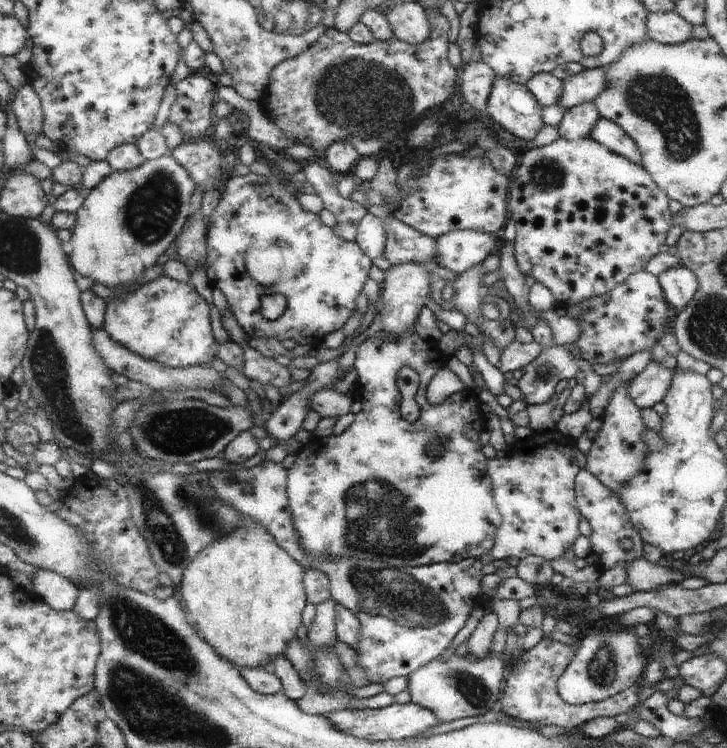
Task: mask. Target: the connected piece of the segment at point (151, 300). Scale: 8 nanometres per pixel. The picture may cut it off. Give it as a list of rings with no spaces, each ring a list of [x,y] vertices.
[[[161,275],[136,291],[106,298],[104,329],[135,354],[173,368],[212,362],[219,352],[209,319],[209,304],[190,282]]]

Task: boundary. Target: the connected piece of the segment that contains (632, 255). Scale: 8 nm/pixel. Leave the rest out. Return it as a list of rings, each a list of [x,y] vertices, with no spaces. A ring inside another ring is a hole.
[[[591,135],[580,139],[566,139],[559,137],[546,147],[535,146],[525,151],[518,158],[518,164],[511,172],[513,177],[509,189],[508,207],[510,210],[509,218],[516,223],[516,237],[514,242],[515,258],[518,270],[524,276],[532,276],[537,282],[545,284],[555,295],[559,306],[567,308],[568,306],[601,296],[611,292],[616,286],[623,284],[632,274],[639,271],[645,271],[647,262],[659,252],[659,246],[665,240],[665,234],[671,226],[671,214],[667,209],[668,195],[653,182],[652,175],[643,166],[633,162],[629,157],[616,153],[608,146],[597,142]]]

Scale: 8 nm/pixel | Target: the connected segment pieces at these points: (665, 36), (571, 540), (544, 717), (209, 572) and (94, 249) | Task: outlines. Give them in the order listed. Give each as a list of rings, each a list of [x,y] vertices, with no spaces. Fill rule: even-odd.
[[[675,11],[648,12],[649,36],[665,45],[677,44],[691,39],[691,25]]]
[[[565,438],[559,444],[543,444],[543,446],[527,447],[521,452],[495,456],[488,459],[488,473],[493,483],[493,498],[497,508],[502,514],[500,529],[496,532],[495,544],[490,555],[494,559],[527,558],[534,554],[546,560],[557,560],[564,557],[567,551],[571,551],[576,540],[581,536],[579,524],[581,524],[580,508],[576,495],[576,478],[579,472],[579,464],[575,462],[575,448]]]
[[[543,638],[533,648],[525,651],[519,661],[511,666],[506,678],[506,688],[501,694],[499,709],[513,718],[533,722],[535,726],[559,726],[559,728],[570,731],[577,730],[583,723],[597,717],[619,716],[623,712],[631,714],[636,706],[643,702],[645,696],[652,691],[647,686],[644,687],[641,680],[627,690],[596,703],[572,705],[565,702],[565,699],[559,694],[558,682],[561,675],[580,652],[580,646],[581,642],[568,644]]]
[[[243,515],[242,522],[244,525],[208,544],[197,554],[185,571],[177,595],[185,601],[185,609],[198,632],[224,659],[237,663],[239,668],[262,668],[276,656],[284,656],[287,645],[297,639],[308,602],[304,583],[307,570],[273,538],[266,526],[249,515]]]
[[[165,154],[157,159],[149,159],[145,161],[143,166],[134,168],[128,171],[113,171],[107,178],[104,178],[100,182],[100,186],[93,189],[88,197],[84,200],[84,206],[76,212],[77,222],[74,229],[71,231],[72,252],[69,255],[72,268],[80,273],[85,278],[89,277],[95,284],[99,283],[109,288],[115,288],[115,286],[125,286],[125,284],[131,284],[135,282],[149,266],[155,266],[159,256],[167,252],[167,248],[174,248],[177,238],[180,236],[180,232],[184,229],[184,226],[188,222],[188,218],[192,214],[191,211],[191,198],[197,190],[197,183],[193,180],[193,177],[189,174],[189,171],[181,166],[180,162],[172,154]]]

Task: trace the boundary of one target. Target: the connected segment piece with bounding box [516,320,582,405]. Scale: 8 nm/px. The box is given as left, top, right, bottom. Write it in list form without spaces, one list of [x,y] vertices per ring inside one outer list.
[[[539,320],[529,331],[534,340],[544,346],[544,351],[531,364],[525,367],[526,371],[524,375],[518,376],[518,384],[516,386],[526,405],[543,404],[543,402],[549,402],[549,398],[555,394],[555,386],[561,380],[566,380],[572,384],[576,378],[581,377],[582,373],[579,370],[579,364],[576,364],[576,360],[582,358],[582,353],[577,343],[573,343],[576,346],[574,353],[569,348],[566,348],[567,345],[558,345],[555,342],[550,326],[543,320]]]

